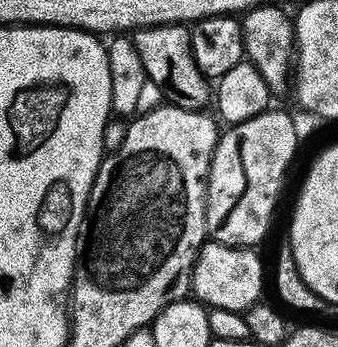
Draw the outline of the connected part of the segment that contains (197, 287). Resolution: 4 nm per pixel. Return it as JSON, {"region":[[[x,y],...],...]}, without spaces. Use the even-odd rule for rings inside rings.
{"region":[[[205,241],[192,265],[191,293],[208,308],[226,308],[241,312],[250,309],[261,301],[263,294],[260,293],[264,286],[266,290],[266,266],[260,263],[256,252],[252,248]]]}

